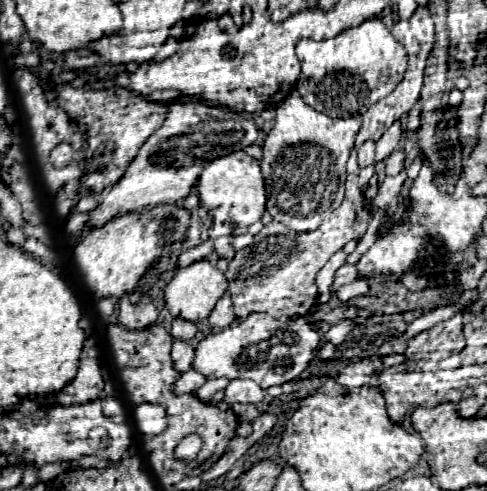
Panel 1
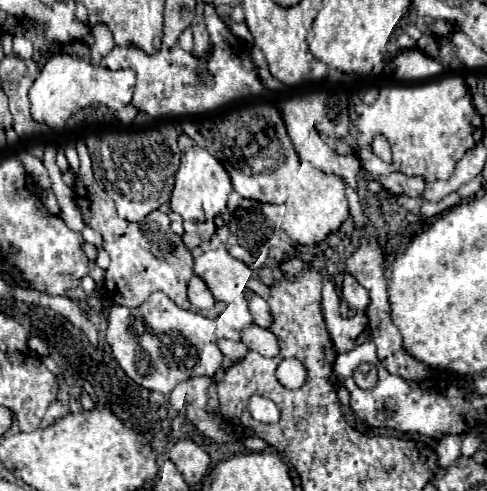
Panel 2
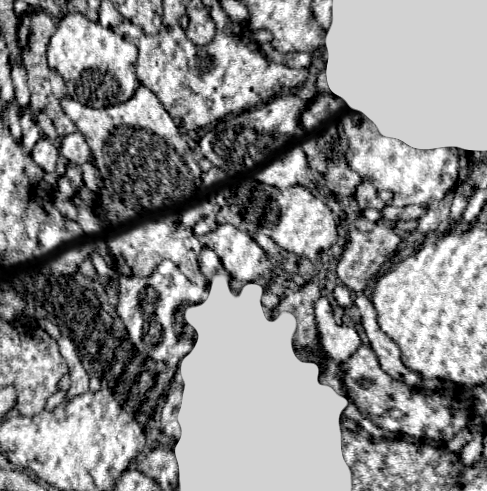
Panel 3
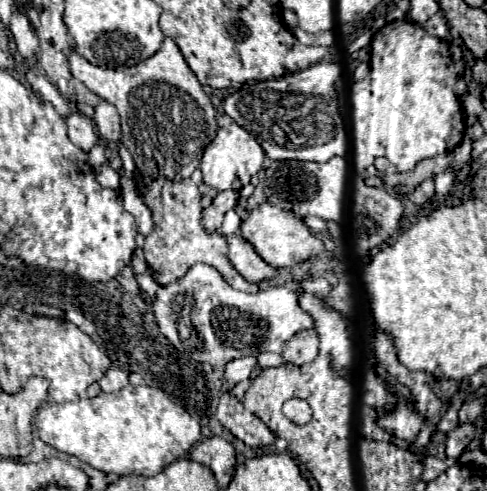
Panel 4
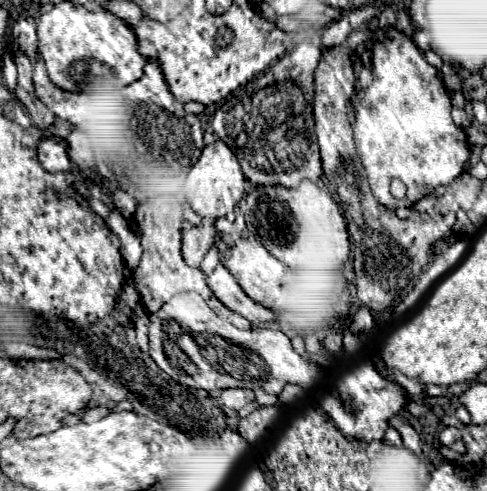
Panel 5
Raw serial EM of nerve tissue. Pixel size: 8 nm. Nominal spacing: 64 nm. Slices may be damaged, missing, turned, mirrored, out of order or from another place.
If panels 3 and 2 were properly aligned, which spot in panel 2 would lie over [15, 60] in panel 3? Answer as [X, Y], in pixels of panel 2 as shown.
[2, 106]

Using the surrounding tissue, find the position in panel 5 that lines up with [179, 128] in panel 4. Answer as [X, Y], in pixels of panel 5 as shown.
[163, 149]

